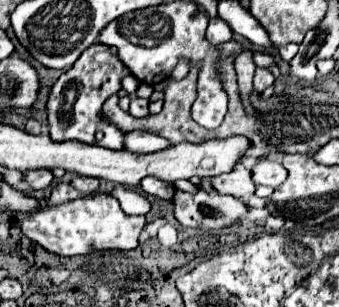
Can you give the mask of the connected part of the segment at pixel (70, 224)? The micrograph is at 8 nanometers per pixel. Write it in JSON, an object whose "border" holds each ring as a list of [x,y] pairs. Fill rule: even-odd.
{"border":[[[95,193],[75,199],[67,205],[43,205],[39,211],[25,217],[25,221],[21,223],[21,231],[43,249],[63,257],[73,257],[105,249],[135,249],[145,223],[147,221],[143,215],[123,213],[119,201],[111,193]]]}

